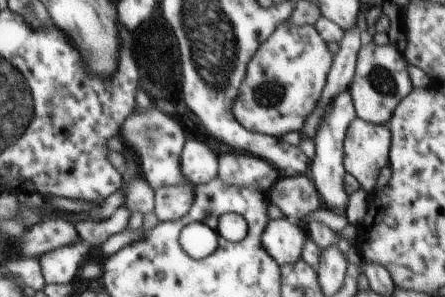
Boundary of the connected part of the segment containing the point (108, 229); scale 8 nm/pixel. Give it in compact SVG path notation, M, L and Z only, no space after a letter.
M121 206L110 218L83 220L75 223L74 226L80 239L98 250L109 237L126 230L129 217L131 217L130 211L125 206Z

